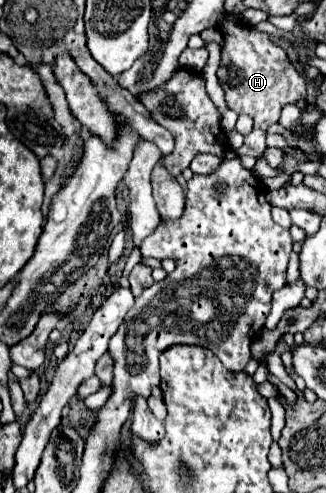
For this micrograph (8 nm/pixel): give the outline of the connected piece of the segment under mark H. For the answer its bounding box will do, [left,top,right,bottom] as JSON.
[218,20,306,158]

